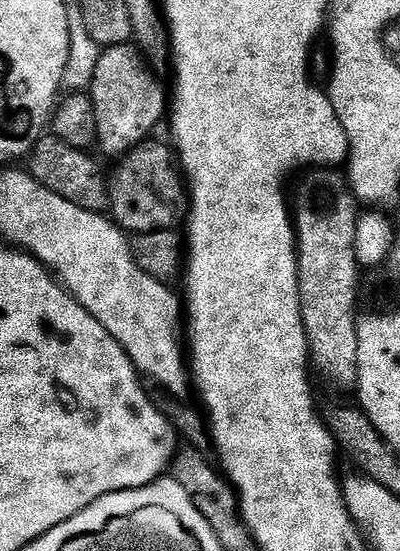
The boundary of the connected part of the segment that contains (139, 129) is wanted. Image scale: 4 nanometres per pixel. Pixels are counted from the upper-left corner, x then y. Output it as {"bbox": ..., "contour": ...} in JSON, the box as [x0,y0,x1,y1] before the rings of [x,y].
{"bbox":[87,42,167,157],"contour":[[[132,42],[102,50],[95,65],[95,77],[87,88],[94,103],[98,148],[101,146],[107,154],[120,157],[152,136],[149,134],[167,115],[167,91],[156,78],[160,79]]]}

